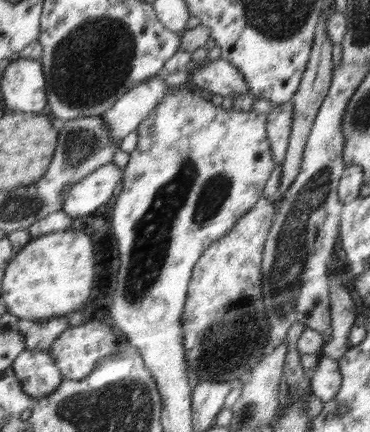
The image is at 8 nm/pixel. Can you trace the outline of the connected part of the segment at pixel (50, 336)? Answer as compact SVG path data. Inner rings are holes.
M60 315L47 320L36 320L24 332L25 350L49 350L51 344L69 327L70 315Z

